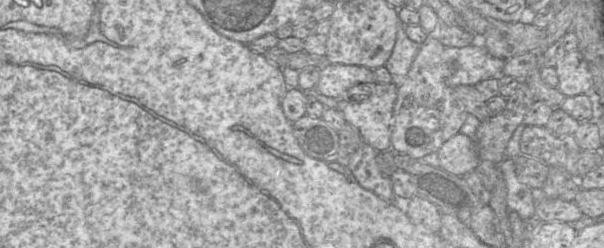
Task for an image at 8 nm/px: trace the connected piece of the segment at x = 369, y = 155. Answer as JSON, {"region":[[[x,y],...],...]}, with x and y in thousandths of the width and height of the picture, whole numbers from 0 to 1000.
{"region":[[[601,573],[578,641],[576,677],[598,754],[613,766],[641,815],[651,815],[656,786],[647,754],[646,714],[634,706],[624,665],[626,613]]]}

